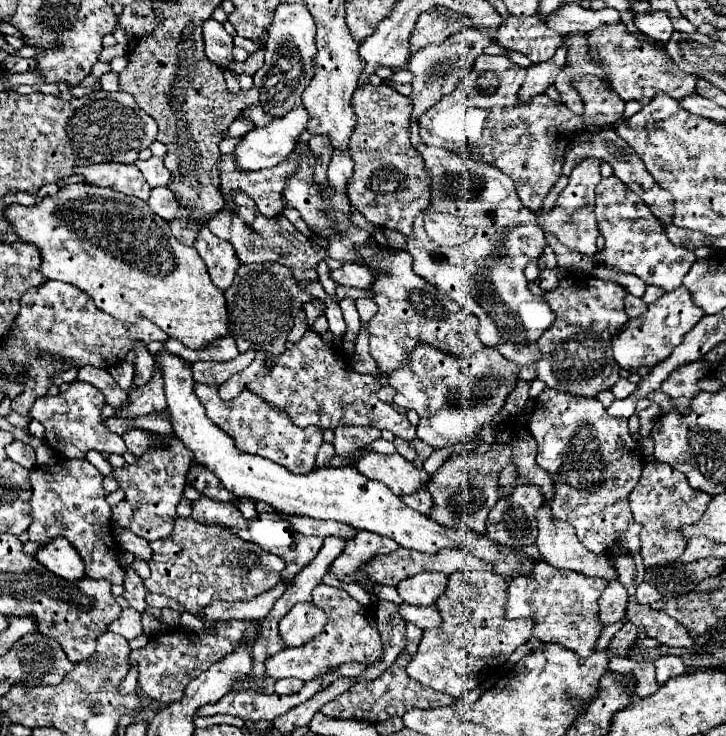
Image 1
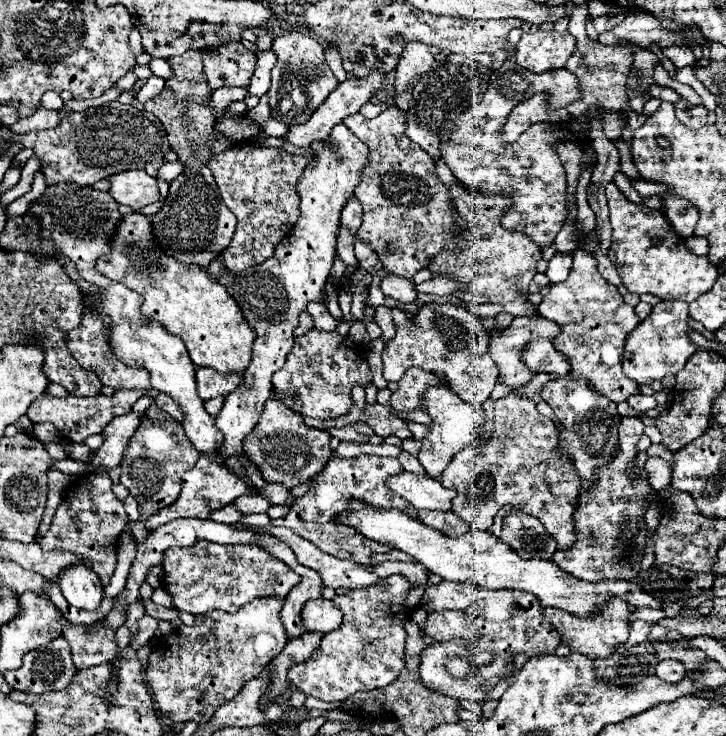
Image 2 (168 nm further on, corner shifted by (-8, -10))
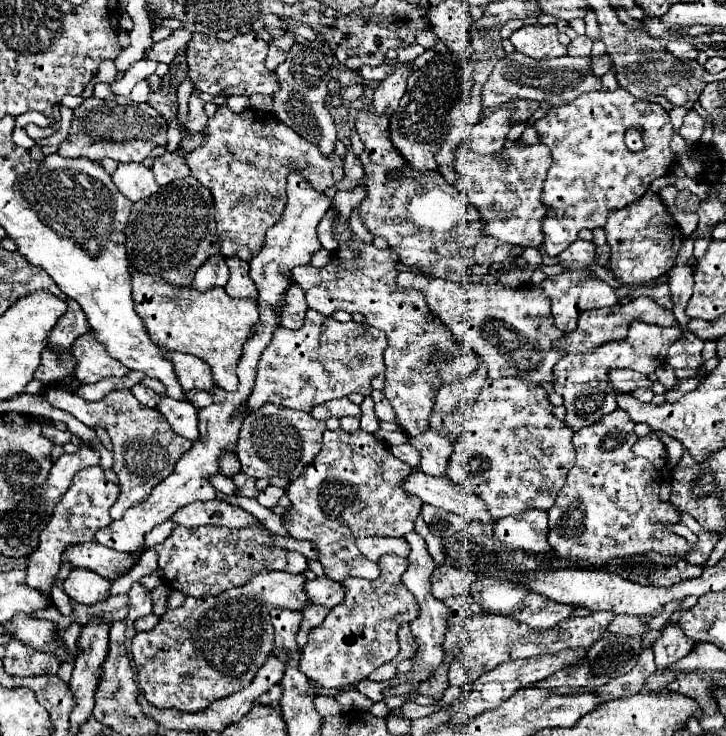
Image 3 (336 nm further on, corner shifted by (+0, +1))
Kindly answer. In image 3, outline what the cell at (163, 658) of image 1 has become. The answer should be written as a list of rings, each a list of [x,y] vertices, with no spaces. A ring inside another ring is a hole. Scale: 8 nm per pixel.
[[[260,571],[252,577],[250,585],[228,589],[216,597],[186,597],[182,607],[168,609],[156,627],[144,633],[136,633],[132,639],[132,659],[138,671],[138,687],[158,709],[182,709],[196,713],[206,709],[212,701],[224,699],[244,685],[252,681],[256,669],[266,661],[270,651],[274,649],[274,627],[270,621],[270,611],[274,607],[288,607],[288,609],[302,609],[306,607],[304,597],[304,575],[282,573],[282,571]]]

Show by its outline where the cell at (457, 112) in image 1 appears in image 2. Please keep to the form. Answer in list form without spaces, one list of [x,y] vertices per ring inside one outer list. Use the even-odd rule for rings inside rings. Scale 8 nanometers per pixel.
[[[514,60],[504,62],[500,70],[492,72],[484,98],[460,116],[450,142],[442,144],[440,150],[444,162],[450,166],[458,182],[472,192],[510,196],[512,204],[502,216],[504,228],[524,232],[538,244],[538,248],[546,248],[554,242],[568,214],[566,170],[554,152],[552,130],[546,122],[540,122],[528,128],[516,144],[500,142],[500,130],[508,118],[508,112],[526,98],[532,98],[532,94],[540,92],[548,92],[548,104],[552,104],[552,110],[566,108],[568,104],[580,100],[580,84],[576,84],[576,76],[572,76],[572,72],[566,68],[534,74],[520,68]]]

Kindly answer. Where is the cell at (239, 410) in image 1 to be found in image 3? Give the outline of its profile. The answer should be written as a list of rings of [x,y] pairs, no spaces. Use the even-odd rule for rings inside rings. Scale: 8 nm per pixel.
[[[264,403],[246,415],[242,435],[236,447],[242,471],[250,477],[282,477],[286,481],[296,479],[320,453],[322,433],[326,425],[314,419],[310,413],[286,409],[282,405]]]

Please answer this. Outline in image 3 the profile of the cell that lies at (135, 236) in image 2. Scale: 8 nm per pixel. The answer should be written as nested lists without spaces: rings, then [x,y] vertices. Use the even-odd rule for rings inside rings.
[[[144,271],[132,273],[132,299],[134,311],[144,321],[150,337],[164,345],[168,351],[190,353],[204,359],[210,369],[214,383],[226,391],[238,387],[236,363],[242,355],[242,345],[252,333],[260,311],[254,299],[234,299],[224,287],[212,287],[208,291],[198,291],[194,287],[176,287],[164,281],[160,275],[150,275]]]

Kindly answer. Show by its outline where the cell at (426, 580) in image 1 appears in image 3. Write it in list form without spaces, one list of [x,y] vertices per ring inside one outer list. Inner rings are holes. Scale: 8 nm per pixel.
[[[442,565],[434,569],[430,581],[432,581],[432,589],[430,589],[432,595],[444,601],[448,597],[460,597],[468,593],[468,587],[476,581],[476,573],[458,569],[454,565]]]

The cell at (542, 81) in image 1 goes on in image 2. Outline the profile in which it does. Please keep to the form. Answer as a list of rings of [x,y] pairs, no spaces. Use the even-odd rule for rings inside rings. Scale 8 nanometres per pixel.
[[[536,94],[530,100],[520,102],[508,116],[502,128],[504,144],[514,144],[518,136],[528,130],[536,122],[566,122],[570,114],[566,110],[550,110],[546,102],[546,94]]]

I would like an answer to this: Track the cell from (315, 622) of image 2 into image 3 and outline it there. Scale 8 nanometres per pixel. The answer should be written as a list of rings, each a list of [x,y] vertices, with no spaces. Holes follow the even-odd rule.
[[[314,579],[314,581],[306,581],[304,591],[308,595],[308,603],[312,605],[322,605],[332,609],[336,603],[342,601],[344,591],[340,587],[340,583],[332,581],[332,579]]]

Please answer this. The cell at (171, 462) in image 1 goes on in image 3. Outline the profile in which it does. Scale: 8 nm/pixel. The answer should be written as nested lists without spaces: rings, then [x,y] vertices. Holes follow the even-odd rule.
[[[48,387],[44,395],[54,407],[72,413],[84,425],[104,427],[108,431],[114,445],[114,471],[120,479],[120,495],[110,509],[112,519],[120,519],[128,507],[146,501],[150,491],[172,473],[180,455],[192,447],[192,441],[172,431],[172,427],[168,425],[168,421],[164,421],[164,415],[158,409],[144,407],[128,389],[112,391],[98,403],[84,401],[78,395],[64,389]]]

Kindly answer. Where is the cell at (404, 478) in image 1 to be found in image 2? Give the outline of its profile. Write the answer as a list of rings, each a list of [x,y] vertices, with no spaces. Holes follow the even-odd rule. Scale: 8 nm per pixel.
[[[402,472],[398,476],[388,478],[386,484],[390,490],[394,490],[398,496],[408,500],[418,510],[444,510],[448,512],[452,508],[452,500],[456,492],[450,488],[444,488],[438,480],[428,476],[416,476],[410,472]]]

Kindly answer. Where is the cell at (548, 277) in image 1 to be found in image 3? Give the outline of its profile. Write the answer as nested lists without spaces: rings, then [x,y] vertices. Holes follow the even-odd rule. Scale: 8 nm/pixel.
[[[624,89],[614,93],[590,91],[582,93],[574,101],[558,107],[550,107],[546,117],[534,123],[542,135],[542,143],[550,147],[552,167],[544,181],[542,201],[550,207],[544,219],[544,243],[546,255],[558,257],[580,229],[604,227],[610,209],[620,209],[646,193],[646,187],[670,173],[676,157],[668,143],[674,135],[668,113],[650,101],[640,101]],[[628,127],[644,129],[644,149],[634,153],[624,145],[624,131]]]

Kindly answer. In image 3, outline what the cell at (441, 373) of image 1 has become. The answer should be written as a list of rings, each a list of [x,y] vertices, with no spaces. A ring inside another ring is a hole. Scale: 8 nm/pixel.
[[[428,427],[418,437],[408,437],[408,443],[420,451],[420,469],[426,475],[446,475],[446,463],[452,455],[452,441],[448,441],[444,433],[438,433],[432,427]]]

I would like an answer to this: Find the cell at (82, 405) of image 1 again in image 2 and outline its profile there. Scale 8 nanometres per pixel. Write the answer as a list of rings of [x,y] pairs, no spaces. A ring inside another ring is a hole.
[[[118,390],[112,396],[88,396],[88,398],[80,398],[80,396],[72,396],[72,394],[68,394],[66,398],[52,398],[52,396],[44,394],[30,404],[26,416],[32,422],[52,422],[58,428],[62,440],[84,442],[86,436],[100,434],[112,418],[116,418],[124,412],[130,412],[132,404],[144,394],[146,394],[146,390]]]

